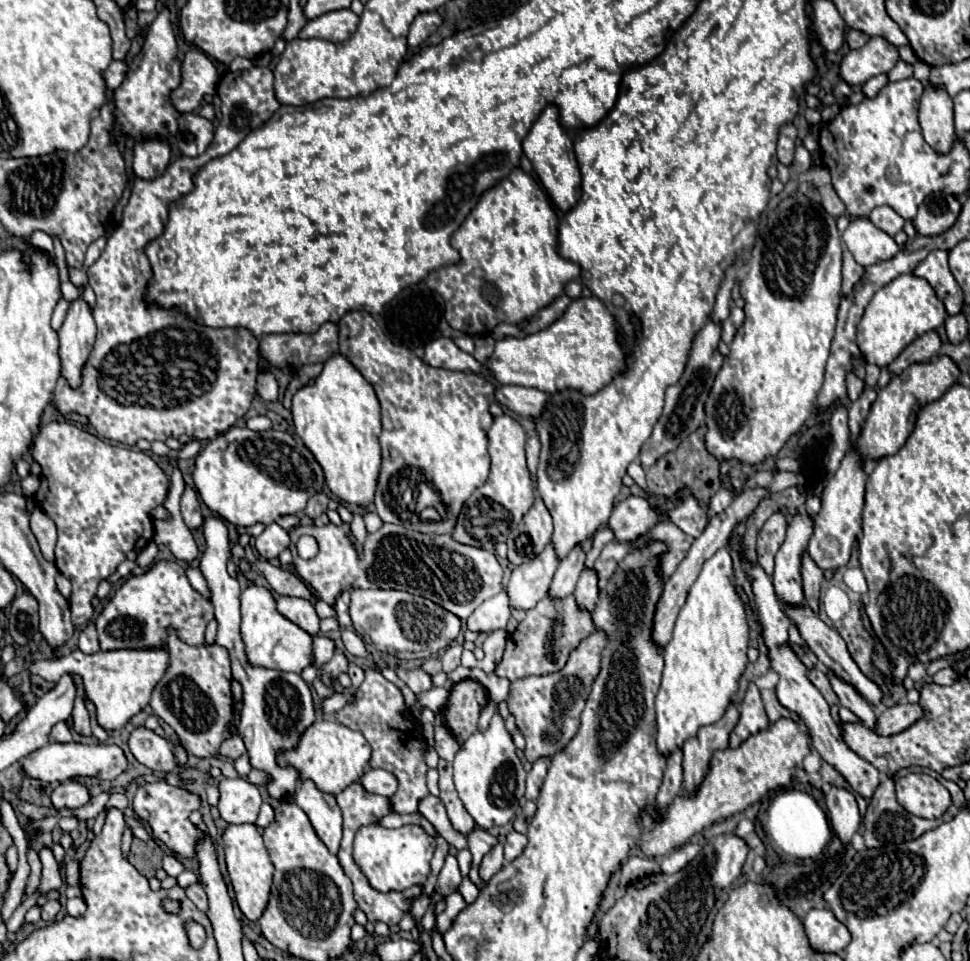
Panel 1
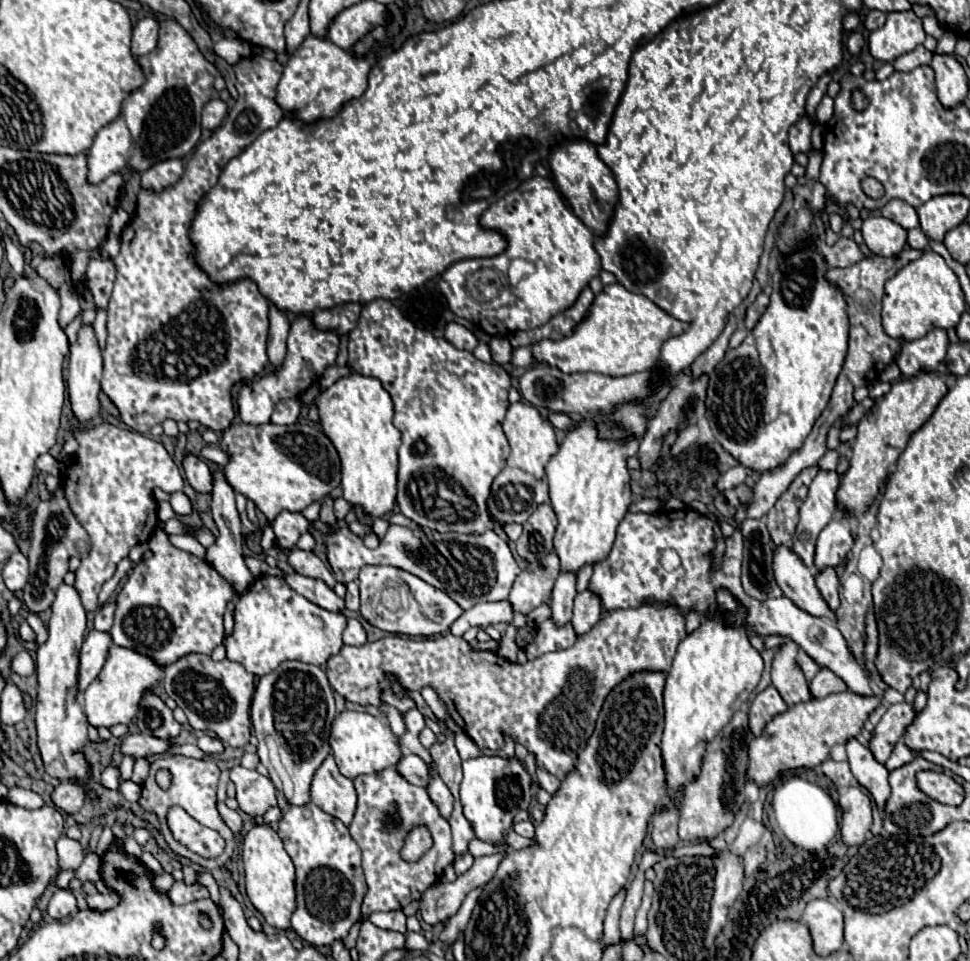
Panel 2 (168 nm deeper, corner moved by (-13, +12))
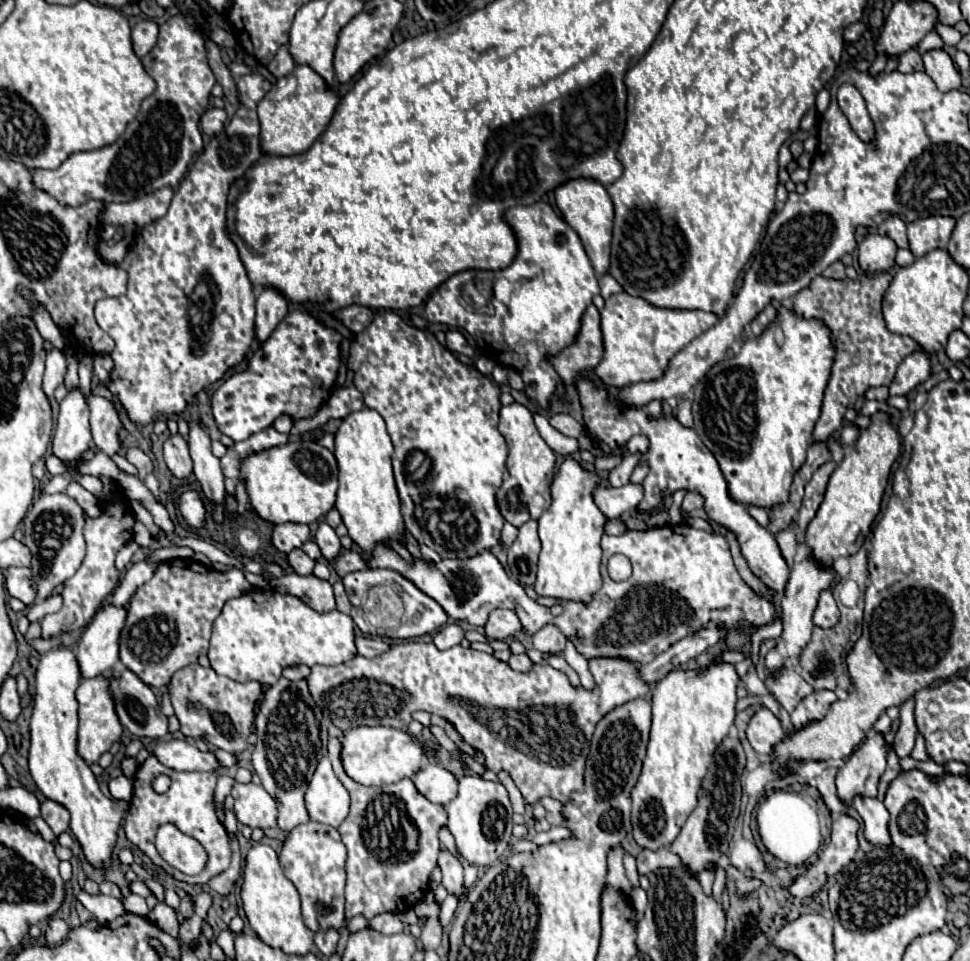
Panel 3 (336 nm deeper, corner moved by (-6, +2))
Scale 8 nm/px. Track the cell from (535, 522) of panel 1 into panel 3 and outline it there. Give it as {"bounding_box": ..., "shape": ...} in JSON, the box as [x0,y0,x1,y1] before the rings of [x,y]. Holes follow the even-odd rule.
{"bounding_box":[508,519,540,585],"shape":[[[534,519],[526,521],[520,527],[520,533],[512,547],[508,549],[508,567],[510,575],[520,585],[534,585],[536,581],[536,563],[540,555],[540,537],[538,537],[538,523]]]}

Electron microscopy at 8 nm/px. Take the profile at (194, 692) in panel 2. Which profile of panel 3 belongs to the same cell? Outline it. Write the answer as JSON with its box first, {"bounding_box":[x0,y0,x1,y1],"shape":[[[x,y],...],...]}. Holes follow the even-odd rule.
{"bounding_box":[168,663,262,753],"shape":[[[194,663],[174,673],[174,677],[168,683],[168,695],[174,713],[182,725],[180,731],[186,737],[204,739],[210,745],[228,753],[242,753],[248,747],[246,739],[254,723],[254,709],[262,697],[262,687],[256,681],[238,683]]]}

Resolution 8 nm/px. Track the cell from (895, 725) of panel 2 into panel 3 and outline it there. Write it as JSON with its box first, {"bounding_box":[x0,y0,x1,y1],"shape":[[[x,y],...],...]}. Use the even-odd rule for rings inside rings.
{"bounding_box":[836,731,888,803],"shape":[[[872,731],[866,737],[866,743],[862,743],[848,757],[848,761],[840,767],[836,775],[838,795],[844,803],[850,803],[854,793],[866,793],[868,797],[876,795],[878,779],[886,769],[886,755],[888,745],[884,741],[884,735]]]}

